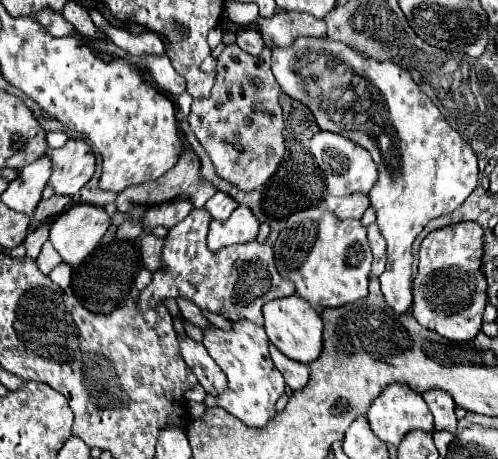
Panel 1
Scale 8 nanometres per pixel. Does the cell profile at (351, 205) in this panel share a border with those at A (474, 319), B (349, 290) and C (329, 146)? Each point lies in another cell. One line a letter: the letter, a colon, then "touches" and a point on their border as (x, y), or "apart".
A: apart
B: touches (345, 219)
C: touches (355, 192)

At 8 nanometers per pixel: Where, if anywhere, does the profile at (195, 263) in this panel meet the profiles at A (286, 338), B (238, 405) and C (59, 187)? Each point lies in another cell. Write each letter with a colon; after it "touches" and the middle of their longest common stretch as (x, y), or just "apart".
A: touches (269, 301)
B: touches (248, 320)
C: apart

